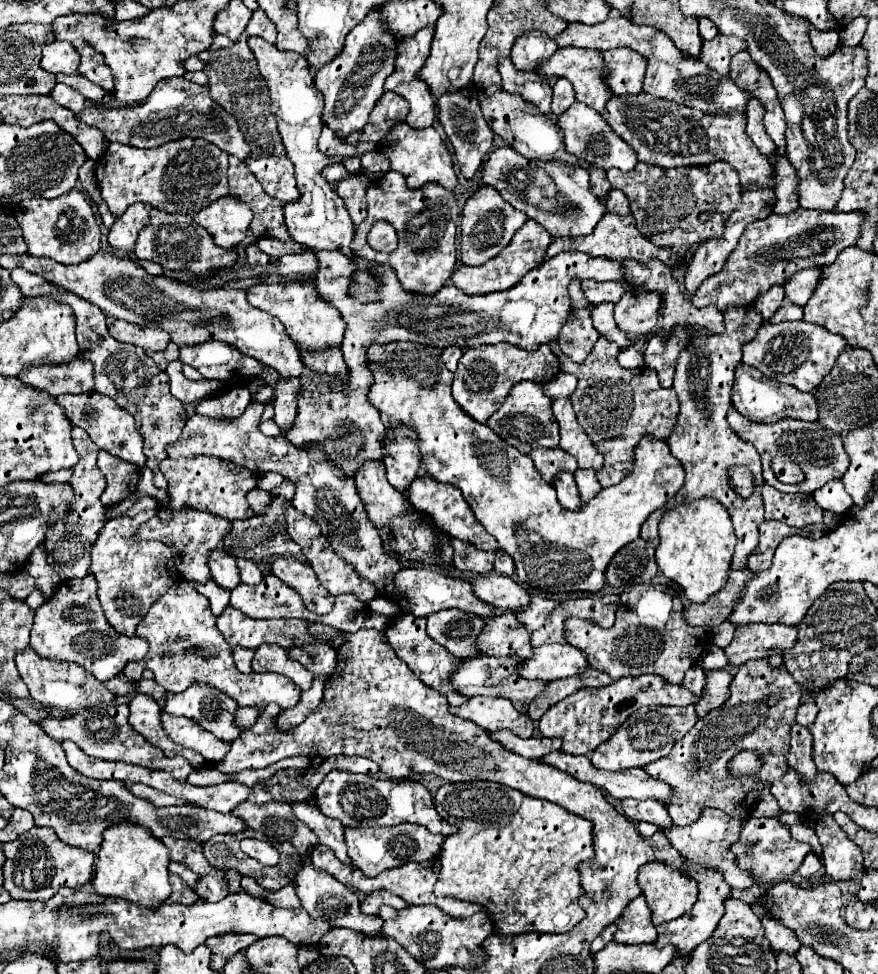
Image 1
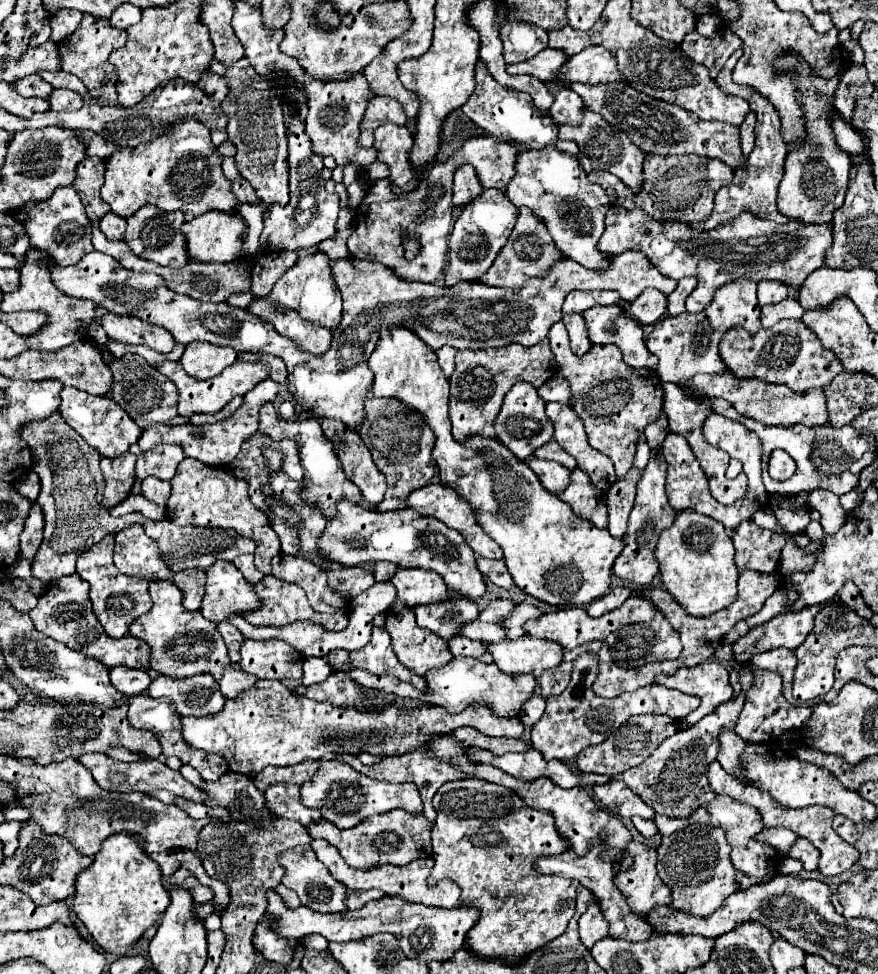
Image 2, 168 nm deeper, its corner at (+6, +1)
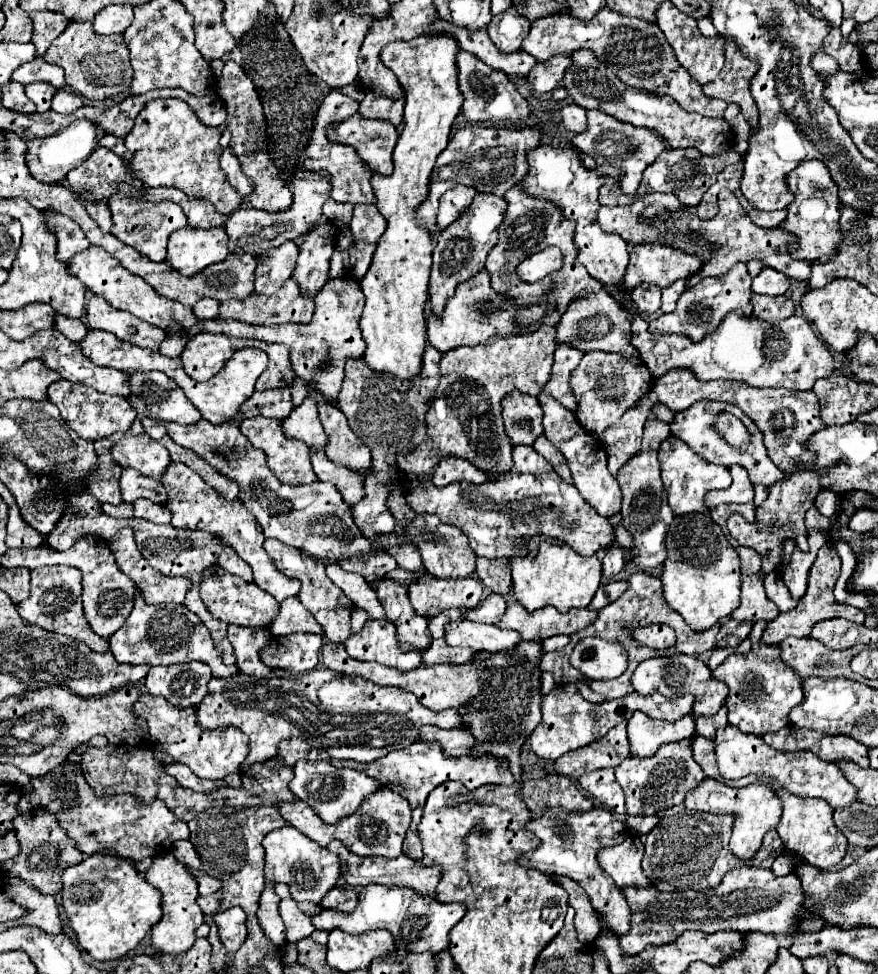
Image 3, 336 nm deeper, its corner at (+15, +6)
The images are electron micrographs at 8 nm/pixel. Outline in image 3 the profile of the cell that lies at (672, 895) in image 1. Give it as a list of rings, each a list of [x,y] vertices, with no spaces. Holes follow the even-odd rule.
[[[639,836],[625,838],[617,846],[601,848],[599,854],[601,868],[615,880],[619,888],[625,886],[647,886],[649,880],[643,874],[641,860],[643,860],[643,842]]]

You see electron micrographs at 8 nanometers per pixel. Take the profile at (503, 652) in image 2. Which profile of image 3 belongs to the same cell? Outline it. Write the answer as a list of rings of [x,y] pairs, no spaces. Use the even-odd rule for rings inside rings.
[[[463,618],[445,626],[445,640],[449,642],[449,646],[467,646],[471,650],[487,652],[509,652],[519,644],[521,634],[517,634],[515,630],[503,630],[499,626],[477,624]]]

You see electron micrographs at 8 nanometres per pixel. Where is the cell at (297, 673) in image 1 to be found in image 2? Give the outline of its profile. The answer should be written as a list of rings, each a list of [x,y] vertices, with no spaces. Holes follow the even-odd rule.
[[[244,639],[242,645],[242,671],[256,675],[258,679],[300,679],[302,655],[280,639],[254,641]]]

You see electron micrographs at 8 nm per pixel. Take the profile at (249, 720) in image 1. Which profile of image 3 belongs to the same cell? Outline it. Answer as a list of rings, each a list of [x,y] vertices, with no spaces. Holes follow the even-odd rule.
[[[315,668],[303,674],[303,678],[257,680],[245,674],[211,678],[209,694],[197,706],[197,720],[203,728],[235,726],[249,736],[251,752],[241,764],[241,770],[273,758],[279,742],[291,736],[305,736],[311,746],[325,748],[331,758],[373,762],[393,750],[411,746],[419,736],[419,728],[425,724],[439,728],[461,726],[461,716],[455,708],[445,712],[427,710],[407,690],[377,686],[361,676],[351,678],[327,668]]]

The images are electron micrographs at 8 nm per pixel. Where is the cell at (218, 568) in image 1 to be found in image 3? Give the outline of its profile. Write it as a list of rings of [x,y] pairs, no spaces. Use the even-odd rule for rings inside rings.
[[[217,564],[203,570],[201,598],[209,608],[209,612],[213,614],[213,618],[225,624],[237,624],[237,626],[257,628],[257,630],[269,630],[269,622],[277,616],[279,610],[279,602],[273,596],[269,596],[265,590],[261,590],[255,582],[245,582],[243,578],[229,574]]]

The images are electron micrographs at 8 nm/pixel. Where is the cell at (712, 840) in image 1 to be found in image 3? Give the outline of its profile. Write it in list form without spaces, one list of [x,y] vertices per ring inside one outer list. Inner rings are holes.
[[[705,778],[701,780],[691,792],[687,793],[686,799],[680,805],[678,814],[682,809],[695,810],[697,812],[713,812],[713,814],[735,814],[735,824],[733,824],[733,836],[731,836],[731,844],[729,848],[733,850],[735,856],[749,860],[757,854],[761,840],[765,836],[765,832],[769,832],[771,828],[777,826],[779,818],[781,818],[781,800],[775,794],[771,784],[749,784],[745,788],[729,788],[727,784],[713,780],[713,778]]]

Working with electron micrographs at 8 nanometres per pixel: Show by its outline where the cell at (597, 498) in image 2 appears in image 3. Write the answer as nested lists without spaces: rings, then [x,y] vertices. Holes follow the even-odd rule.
[[[511,470],[493,482],[457,482],[445,488],[437,488],[433,482],[425,480],[407,492],[407,502],[417,514],[435,514],[443,524],[461,528],[473,546],[473,552],[485,558],[529,554],[525,542],[533,536],[557,538],[583,556],[599,554],[615,540],[609,520],[599,516],[593,506],[581,498],[579,490],[573,484],[563,482],[555,472],[531,476]]]

